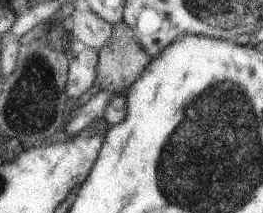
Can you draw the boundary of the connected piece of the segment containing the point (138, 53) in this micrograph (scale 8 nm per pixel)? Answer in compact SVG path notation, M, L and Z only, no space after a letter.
M124 21L115 23L113 36L99 51L99 67L95 85L102 90L128 89L136 83L151 62L151 55L143 48L139 39L132 33L133 29Z

